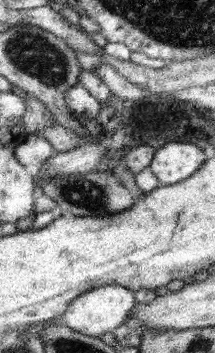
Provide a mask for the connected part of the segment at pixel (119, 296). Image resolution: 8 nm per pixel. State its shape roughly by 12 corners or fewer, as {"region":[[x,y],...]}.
{"region":[[119,284],[93,288],[62,321],[99,337],[123,326],[137,305]]}

